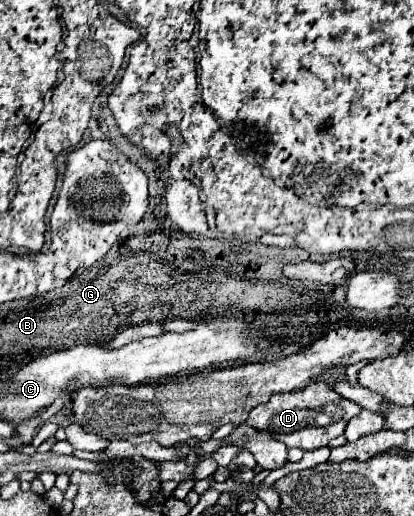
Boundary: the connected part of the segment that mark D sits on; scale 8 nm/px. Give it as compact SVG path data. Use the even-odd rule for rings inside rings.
M312 381L304 389L274 394L266 404L258 405L250 411L246 424L258 431L268 431L286 447L312 451L318 447L326 447L328 441L342 435L346 423L360 411L360 405L338 395L328 383Z

